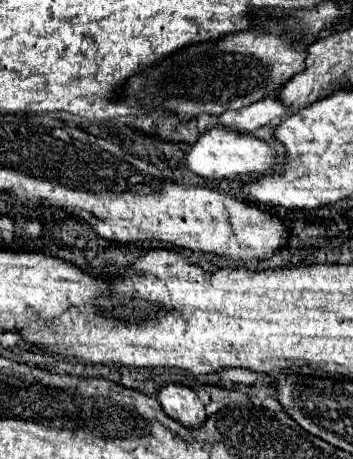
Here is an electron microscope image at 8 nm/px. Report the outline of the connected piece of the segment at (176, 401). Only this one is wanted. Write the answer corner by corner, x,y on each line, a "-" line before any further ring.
168,383
166,387
160,389
158,401
168,417
172,417
174,421
178,421
188,429
194,429
206,421
202,401
198,399
196,391
192,391
186,385

